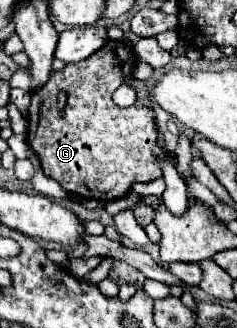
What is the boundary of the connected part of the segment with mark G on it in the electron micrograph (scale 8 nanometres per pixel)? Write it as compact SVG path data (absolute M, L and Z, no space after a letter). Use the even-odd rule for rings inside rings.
M109 39L99 51L95 51L91 57L87 57L85 61L79 61L79 63L71 63L71 65L65 65L65 69L61 69L61 71L53 71L51 73L51 77L49 77L49 81L43 85L43 87L39 87L39 89L35 89L33 93L31 93L31 105L29 105L29 117L27 117L27 121L29 121L29 131L27 131L27 141L29 141L29 145L31 145L31 149L39 155L39 159L41 159L41 165L43 165L43 173L47 175L47 177L51 177L51 179L55 179L67 193L73 193L75 197L79 197L79 199L95 199L95 201L101 201L101 203L109 203L109 201L115 201L115 199L119 199L119 197L125 197L125 195L129 195L131 193L131 185L133 183L149 183L149 181L155 181L155 179L159 179L159 177L163 177L163 171L161 171L161 167L159 167L159 163L155 163L155 161L159 161L159 157L161 155L165 155L167 157L167 161L169 163L173 163L173 159L171 159L171 155L163 149L163 147L159 147L157 145L157 129L155 129L155 111L153 111L153 103L151 103L151 97L149 97L149 87L147 87L147 83L145 81L139 81L139 79L135 79L133 77L133 69L135 69L135 65L137 65L137 57L135 57L135 53L133 53L133 47L127 43L127 41L113 41L113 39ZM119 85L129 85L129 87L135 87L135 91L137 91L137 101L135 101L135 105L131 105L129 109L119 109L113 101L111 101L111 95L113 95L113 91L119 87ZM59 91L67 91L67 105L65 105L65 109L59 109L59 105L57 105L57 101L59 101Z

